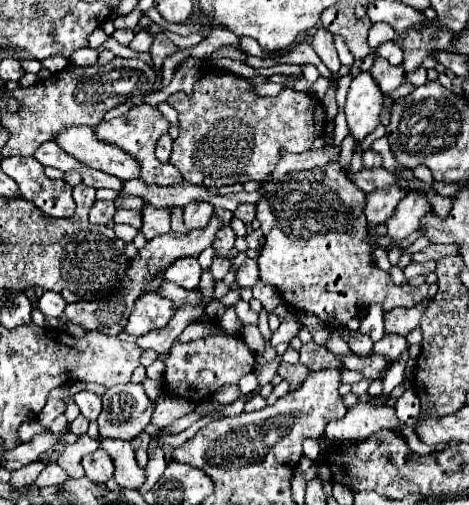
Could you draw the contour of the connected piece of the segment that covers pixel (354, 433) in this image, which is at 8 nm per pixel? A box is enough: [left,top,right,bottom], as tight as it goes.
[326,402,435,456]

